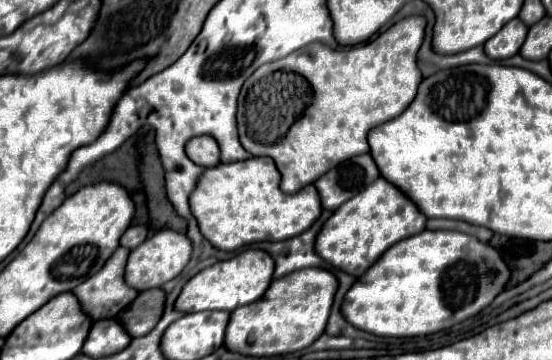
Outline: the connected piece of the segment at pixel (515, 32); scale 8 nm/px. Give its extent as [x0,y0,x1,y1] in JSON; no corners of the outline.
[483,19,527,59]

